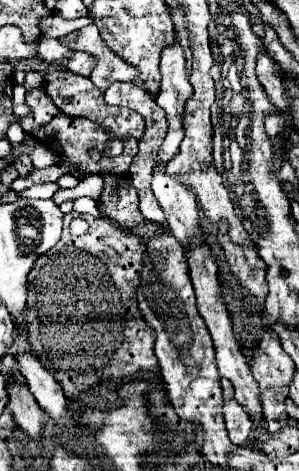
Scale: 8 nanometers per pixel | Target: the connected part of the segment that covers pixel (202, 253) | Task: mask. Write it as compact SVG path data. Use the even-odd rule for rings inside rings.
M207 241L203 243L203 247L195 247L191 245L191 255L189 255L189 275L191 275L191 281L193 281L193 289L195 289L195 295L197 295L197 307L199 307L199 313L211 333L211 339L213 339L213 347L215 347L215 359L217 359L217 367L219 367L219 373L221 377L227 377L233 387L235 387L235 399L245 407L245 411L249 413L251 419L259 421L263 415L261 415L261 401L259 401L259 391L257 391L257 383L249 371L249 365L247 365L247 357L243 353L243 349L239 347L235 335L233 335L233 329L231 329L231 319L229 319L229 313L227 313L227 307L223 303L223 297L221 297L221 287L219 287L219 279L217 279L217 263L213 259L213 255L209 253L209 245Z

